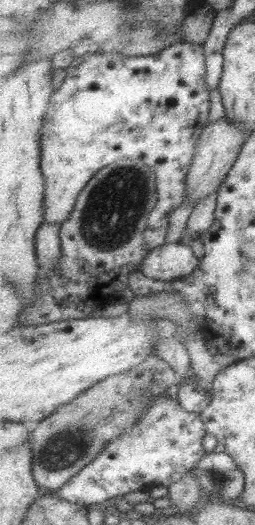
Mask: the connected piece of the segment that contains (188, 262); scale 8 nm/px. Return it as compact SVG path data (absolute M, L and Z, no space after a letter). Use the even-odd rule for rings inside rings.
M165 243L154 248L145 260L141 271L159 280L174 281L201 268L203 260L195 256L195 250L184 243Z

